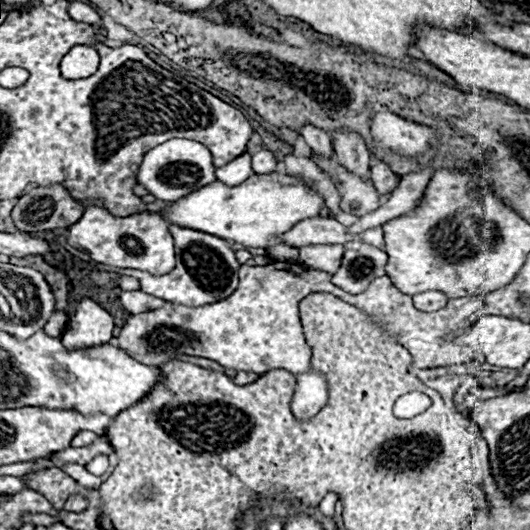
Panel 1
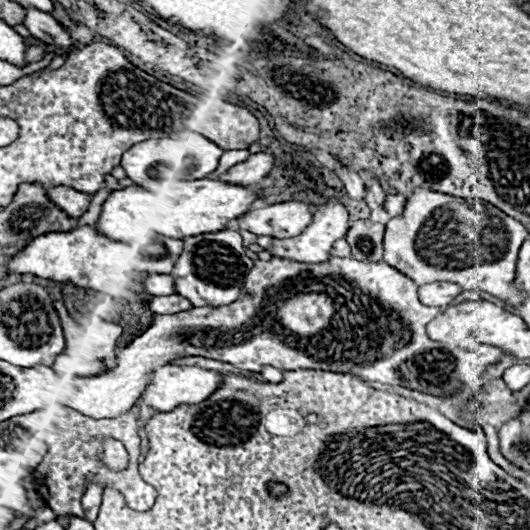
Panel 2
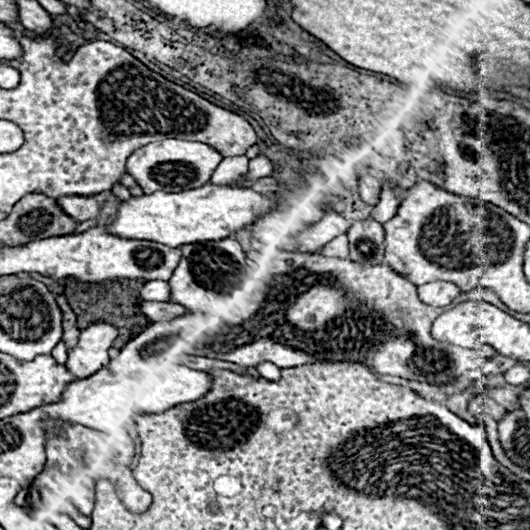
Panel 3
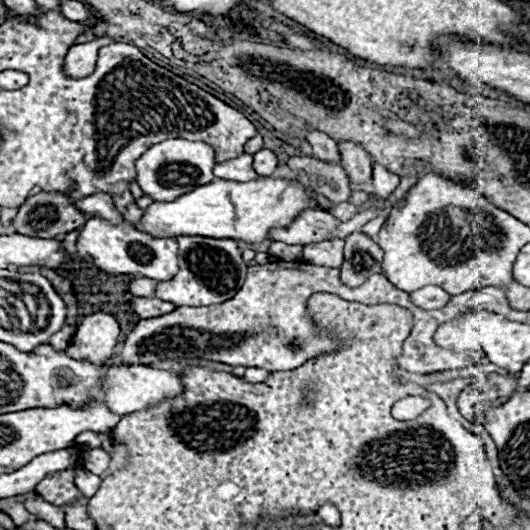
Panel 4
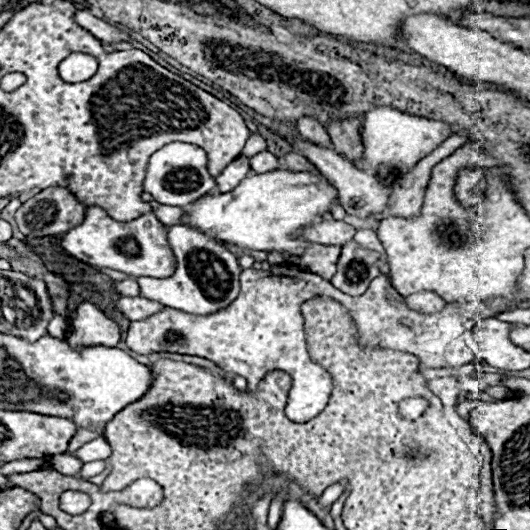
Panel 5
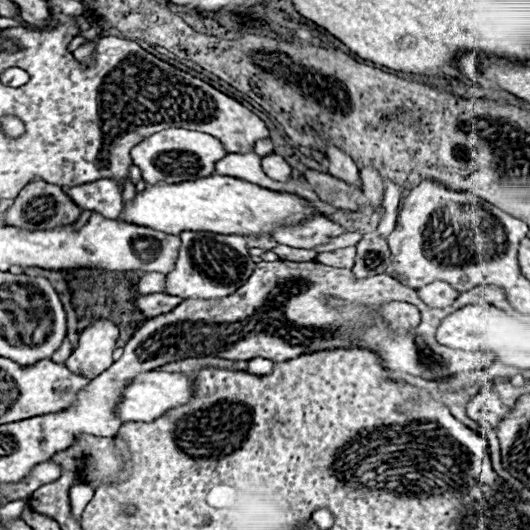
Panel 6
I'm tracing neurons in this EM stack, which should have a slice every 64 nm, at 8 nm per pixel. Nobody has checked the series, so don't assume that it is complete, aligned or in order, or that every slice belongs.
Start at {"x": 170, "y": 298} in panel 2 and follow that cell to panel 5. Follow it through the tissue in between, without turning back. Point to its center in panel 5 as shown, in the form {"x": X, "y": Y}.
{"x": 136, "y": 309}

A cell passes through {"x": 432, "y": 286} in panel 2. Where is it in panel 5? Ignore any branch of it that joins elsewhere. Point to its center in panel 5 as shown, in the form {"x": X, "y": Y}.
{"x": 427, "y": 302}

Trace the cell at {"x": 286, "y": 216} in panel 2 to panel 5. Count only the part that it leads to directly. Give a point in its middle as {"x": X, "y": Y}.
{"x": 328, "y": 233}

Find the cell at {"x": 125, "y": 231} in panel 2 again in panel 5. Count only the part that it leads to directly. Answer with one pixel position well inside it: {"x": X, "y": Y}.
{"x": 262, "y": 213}

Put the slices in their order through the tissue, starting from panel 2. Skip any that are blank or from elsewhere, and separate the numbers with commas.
2, 3, 6, 4, 1, 5

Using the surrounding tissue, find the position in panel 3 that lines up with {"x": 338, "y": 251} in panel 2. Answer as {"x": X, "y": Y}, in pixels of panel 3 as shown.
{"x": 338, "y": 249}

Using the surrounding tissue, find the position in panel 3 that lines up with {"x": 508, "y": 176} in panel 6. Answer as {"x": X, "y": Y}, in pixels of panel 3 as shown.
{"x": 518, "y": 178}

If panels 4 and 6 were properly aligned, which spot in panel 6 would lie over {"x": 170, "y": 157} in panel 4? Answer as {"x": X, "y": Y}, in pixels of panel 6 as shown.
{"x": 171, "y": 148}

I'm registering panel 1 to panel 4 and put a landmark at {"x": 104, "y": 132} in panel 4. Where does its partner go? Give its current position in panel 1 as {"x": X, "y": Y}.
{"x": 103, "y": 129}

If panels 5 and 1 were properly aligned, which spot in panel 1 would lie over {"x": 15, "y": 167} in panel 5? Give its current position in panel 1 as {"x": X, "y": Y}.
{"x": 12, "y": 162}

